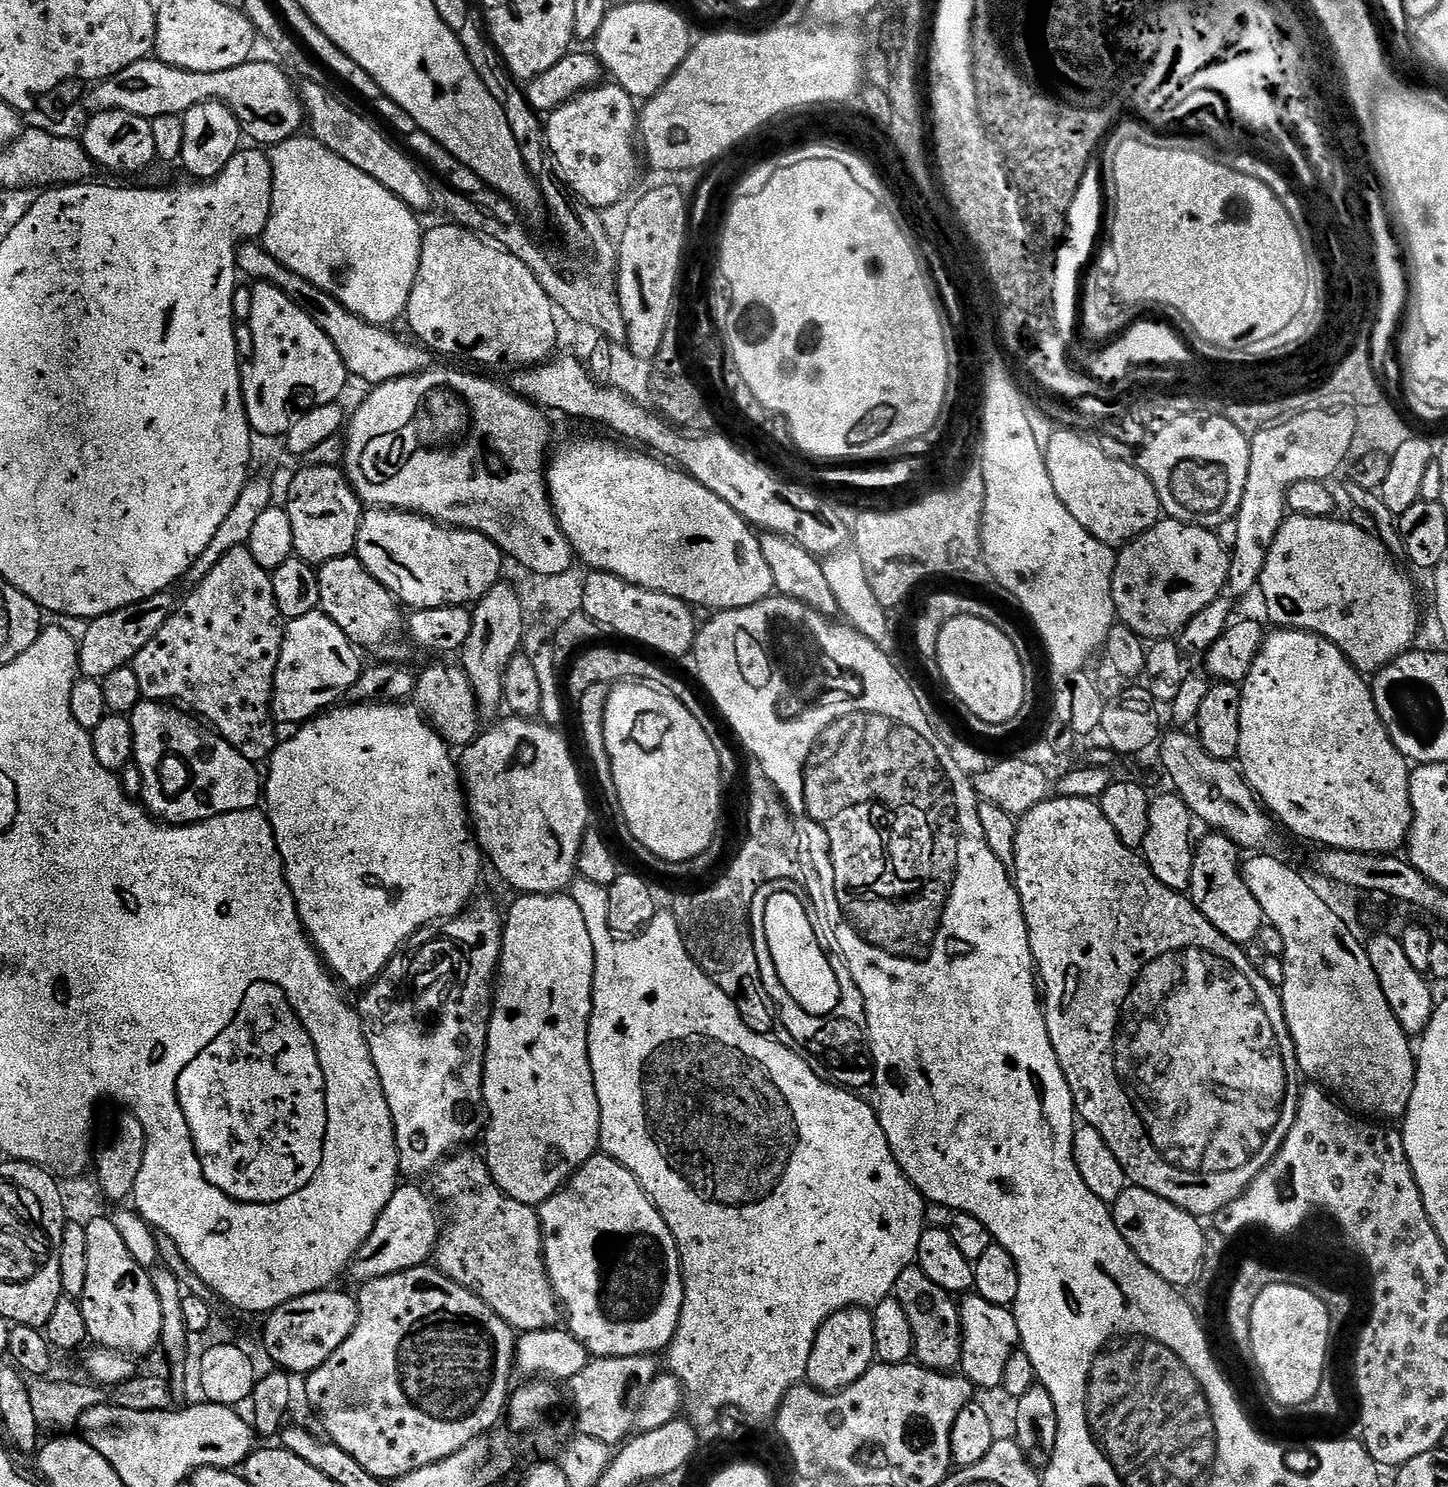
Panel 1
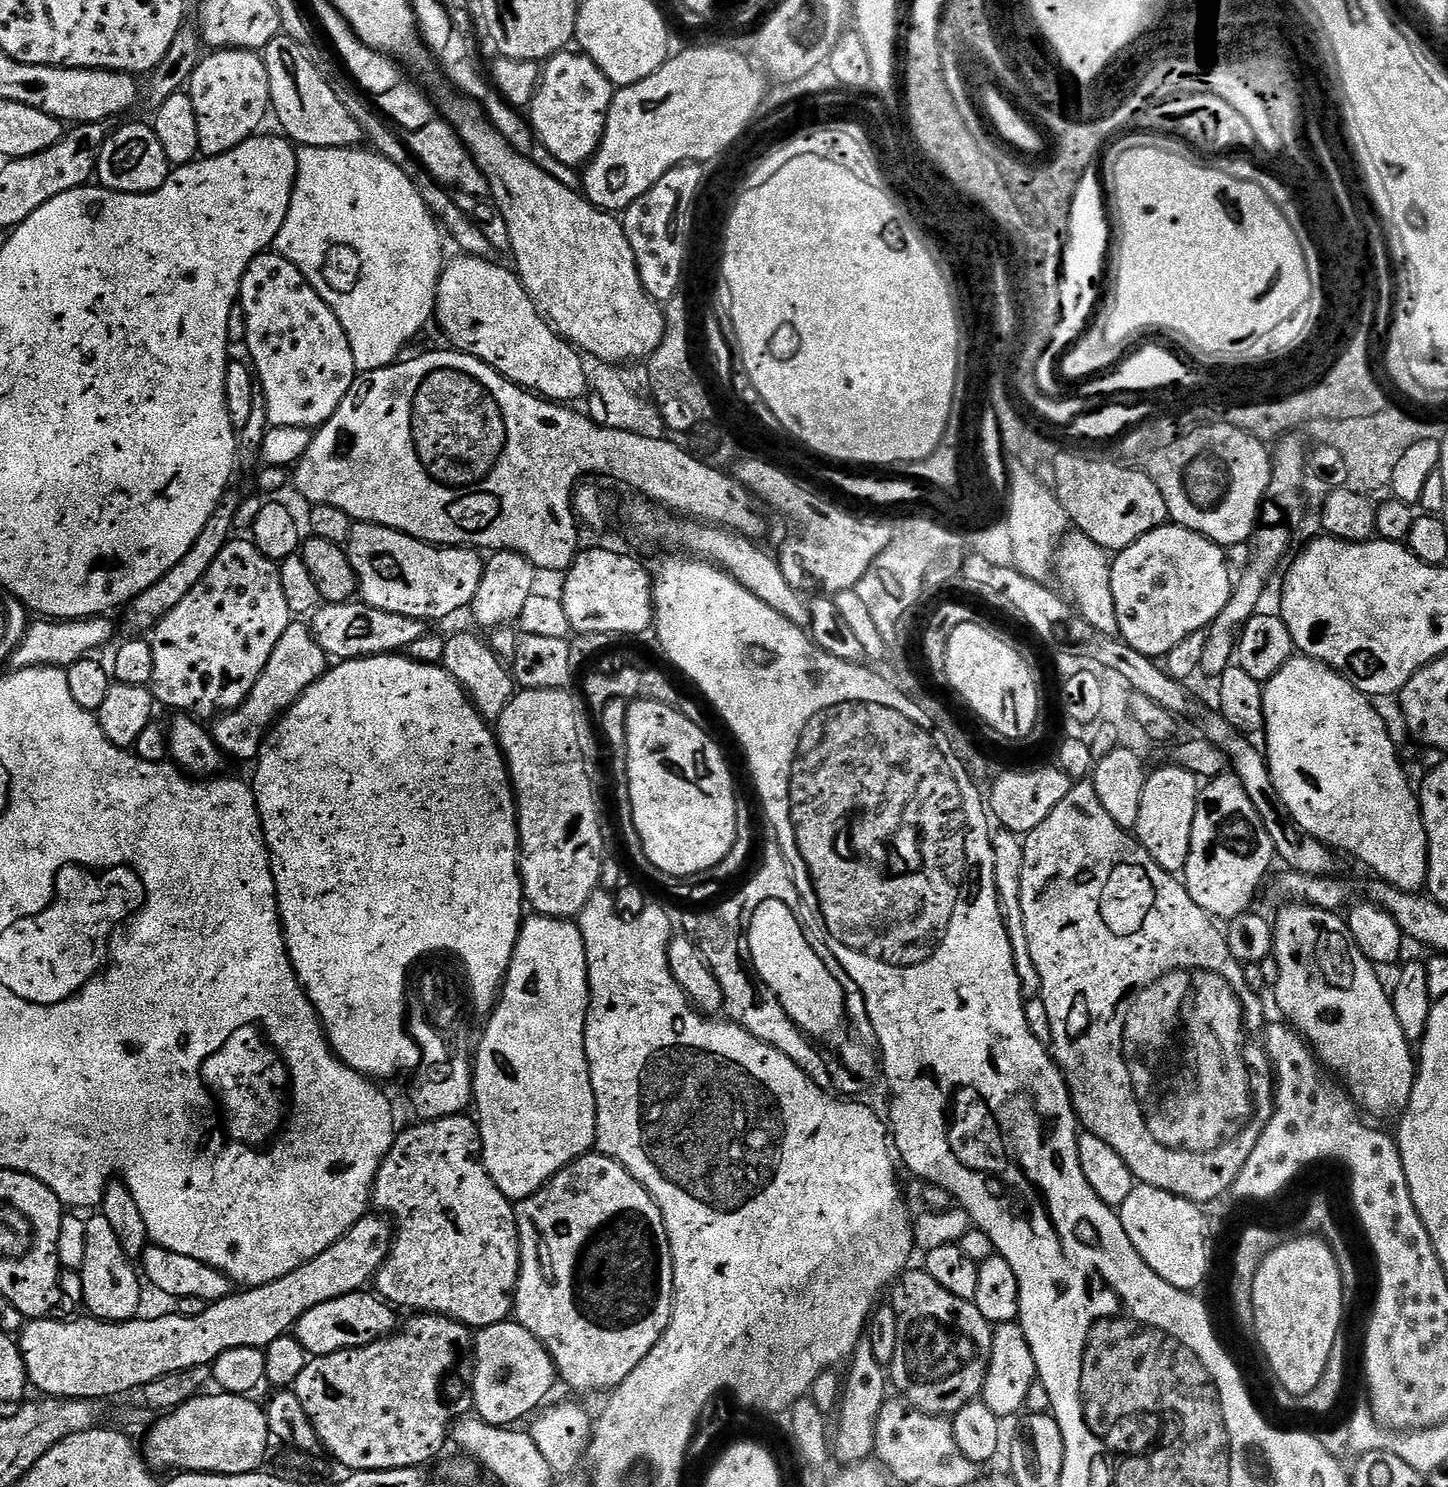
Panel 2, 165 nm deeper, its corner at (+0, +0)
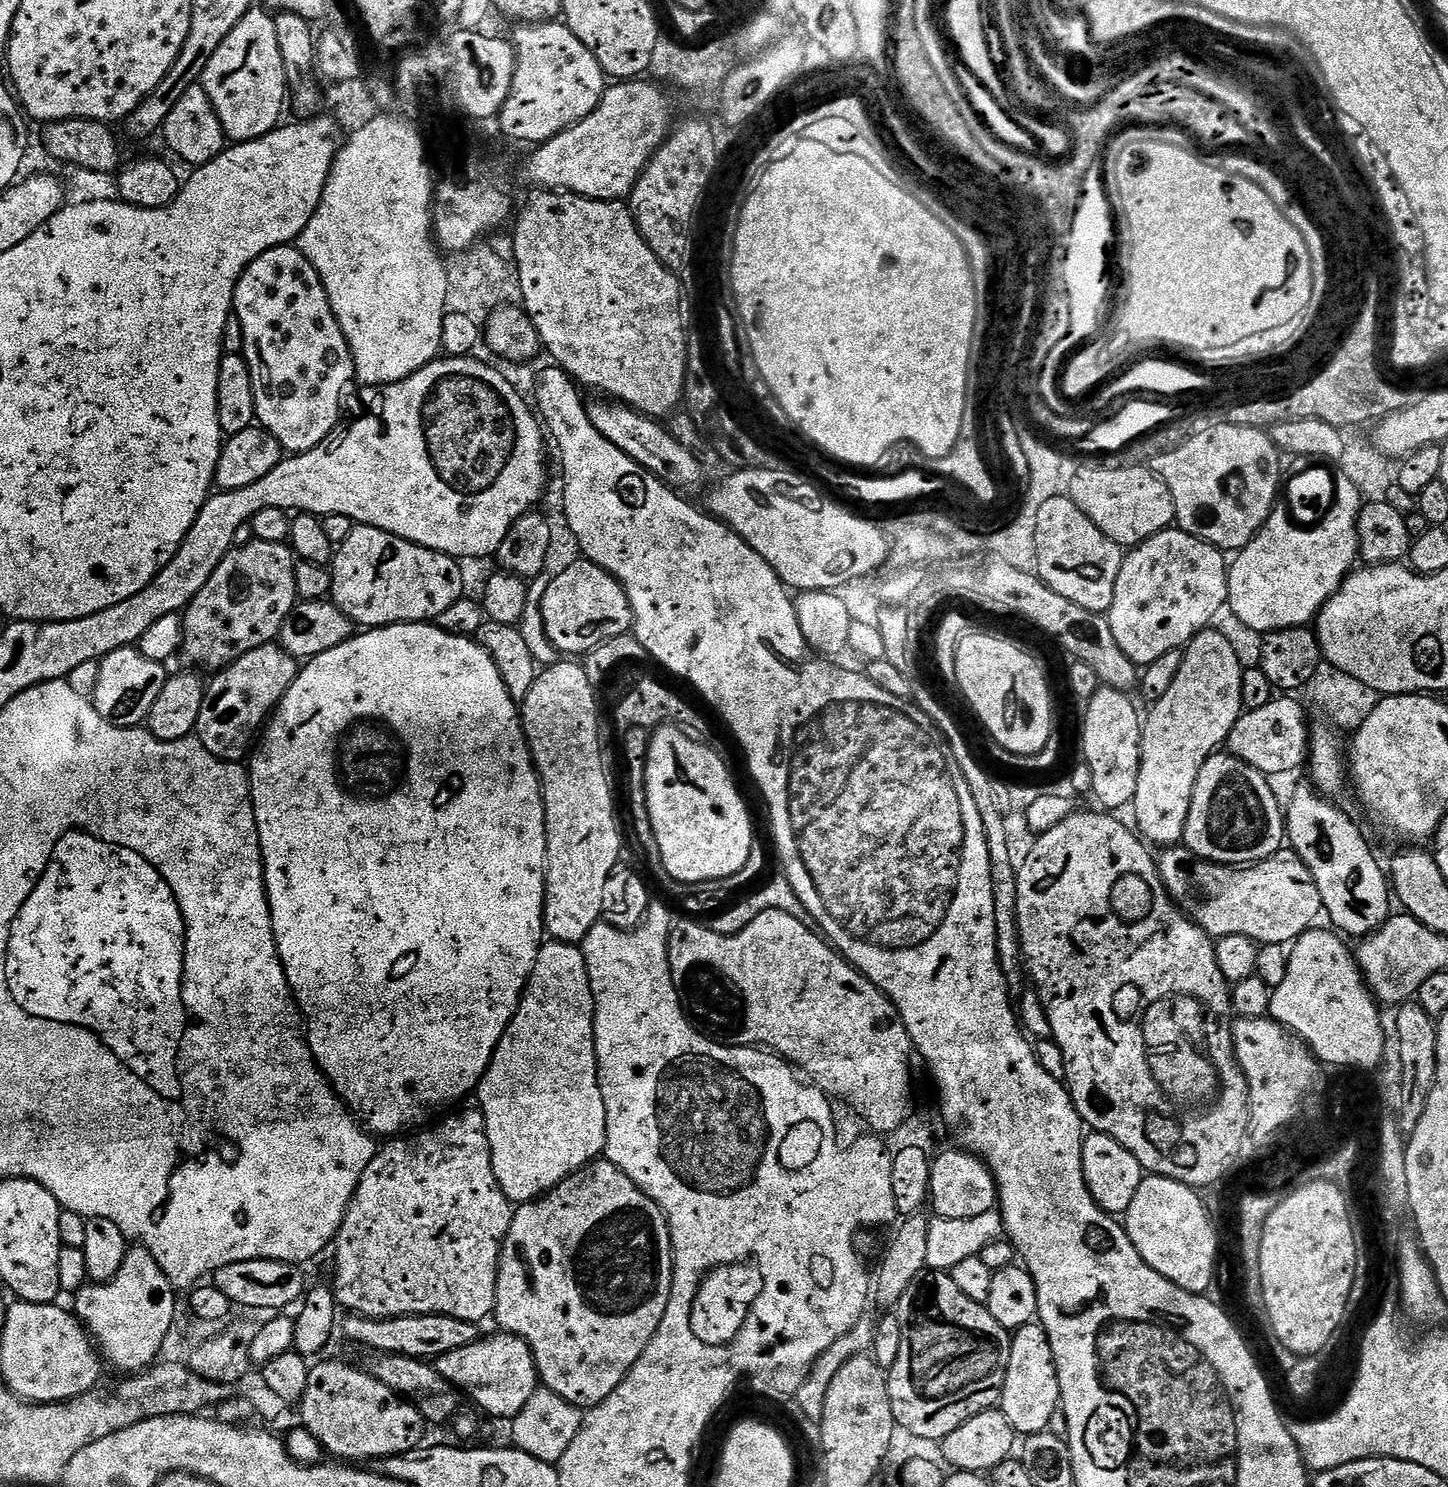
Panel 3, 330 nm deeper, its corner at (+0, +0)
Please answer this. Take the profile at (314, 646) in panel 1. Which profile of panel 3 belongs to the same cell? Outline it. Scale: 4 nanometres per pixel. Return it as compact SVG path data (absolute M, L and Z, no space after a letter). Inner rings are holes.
M276 642L258 646L258 650L250 650L227 668L219 669L213 675L216 677L207 685L202 714L198 714L196 723L195 735L202 746L206 746L206 750L210 750L210 754L220 760L243 761L243 756L249 755L254 741L261 735L266 721L276 711L276 705L286 690L290 690L300 670L297 657Z

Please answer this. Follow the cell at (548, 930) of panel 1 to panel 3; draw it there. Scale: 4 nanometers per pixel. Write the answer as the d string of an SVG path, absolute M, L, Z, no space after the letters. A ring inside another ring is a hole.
M545 943L534 962L532 977L520 997L518 1010L506 1034L502 1034L502 1042L498 1042L478 1089L478 1111L486 1122L494 1178L498 1178L498 1186L513 1205L539 1200L567 1176L585 1168L604 1152L606 1102L596 1072L594 1013L596 1007L583 951L574 944Z

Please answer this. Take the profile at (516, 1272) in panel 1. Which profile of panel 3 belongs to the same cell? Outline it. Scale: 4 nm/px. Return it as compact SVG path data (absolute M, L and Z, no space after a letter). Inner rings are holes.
M478 1110L460 1112L457 1116L445 1115L437 1128L425 1127L417 1131L412 1141L408 1138L392 1138L388 1144L379 1149L375 1158L366 1166L362 1178L356 1187L356 1193L348 1203L344 1221L336 1234L336 1284L334 1291L337 1305L341 1309L349 1308L349 1313L358 1316L371 1316L374 1320L390 1320L393 1316L449 1316L479 1325L496 1311L496 1271L500 1269L500 1251L504 1249L504 1239L512 1225L514 1205L506 1198L506 1194L498 1186L498 1178L494 1178L492 1151L488 1141L488 1131L484 1116Z

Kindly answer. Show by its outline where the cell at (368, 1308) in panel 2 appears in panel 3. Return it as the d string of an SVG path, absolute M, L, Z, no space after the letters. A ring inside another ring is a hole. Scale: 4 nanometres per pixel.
M352 1314L347 1318L349 1320L344 1324L344 1332L354 1343L365 1344L373 1348L376 1354L413 1356L425 1362L435 1361L437 1357L450 1354L459 1347L466 1347L482 1336L477 1325L449 1316L393 1316L390 1320L374 1320L371 1316Z

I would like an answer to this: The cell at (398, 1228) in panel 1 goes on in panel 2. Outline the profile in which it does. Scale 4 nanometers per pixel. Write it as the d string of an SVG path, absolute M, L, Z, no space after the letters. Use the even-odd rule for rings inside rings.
M365 1214L345 1236L334 1246L318 1254L310 1262L298 1266L286 1278L278 1278L269 1284L257 1288L244 1288L233 1291L231 1296L209 1303L208 1309L197 1316L156 1316L153 1320L56 1320L57 1318L36 1318L25 1323L24 1331L19 1333L20 1353L24 1355L28 1378L37 1393L48 1398L65 1400L99 1400L107 1401L107 1396L120 1396L123 1392L143 1390L154 1378L174 1374L191 1368L211 1365L226 1350L239 1348L267 1349L275 1339L289 1335L296 1323L314 1306L342 1298L351 1292L359 1292L369 1287L370 1281L388 1261L394 1243L394 1224L387 1215Z

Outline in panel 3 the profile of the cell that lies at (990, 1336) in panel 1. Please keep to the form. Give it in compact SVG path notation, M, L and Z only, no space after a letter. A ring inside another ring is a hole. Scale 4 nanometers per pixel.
M1033 1322L1012 1332L1010 1366L1006 1366L1006 1382L1000 1395L999 1411L1021 1437L1049 1431L1052 1419L1057 1419L1060 1403L1060 1383L1050 1350L1050 1338L1039 1322Z

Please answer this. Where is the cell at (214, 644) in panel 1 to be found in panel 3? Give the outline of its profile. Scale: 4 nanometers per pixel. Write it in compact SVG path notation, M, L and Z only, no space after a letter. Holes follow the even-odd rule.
M254 539L248 545L229 547L226 558L212 569L210 582L183 609L185 665L211 670L227 668L242 654L273 643L298 603L294 582L297 563L298 557L287 543Z

